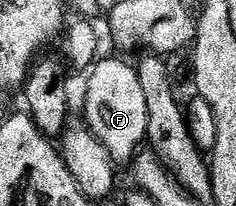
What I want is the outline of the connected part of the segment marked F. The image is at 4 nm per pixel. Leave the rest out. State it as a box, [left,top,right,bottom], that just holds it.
[83,57,147,166]

